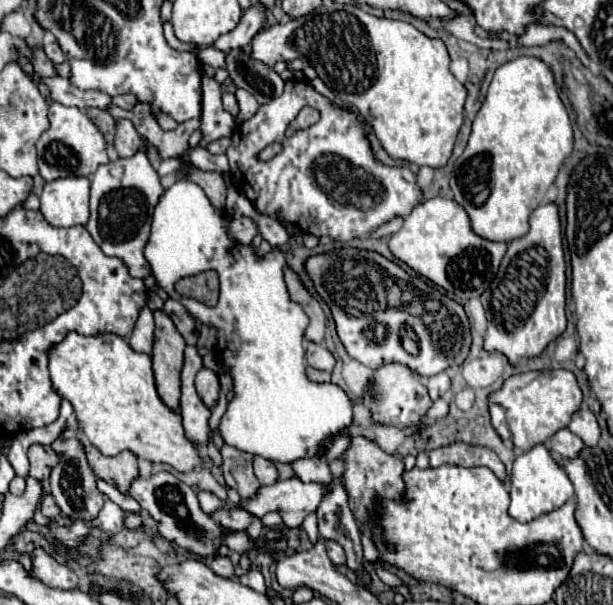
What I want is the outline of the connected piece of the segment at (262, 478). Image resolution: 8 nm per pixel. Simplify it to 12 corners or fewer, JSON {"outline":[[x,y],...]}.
{"outline":[[255,456],[255,476],[263,486],[277,482],[271,460]]}

